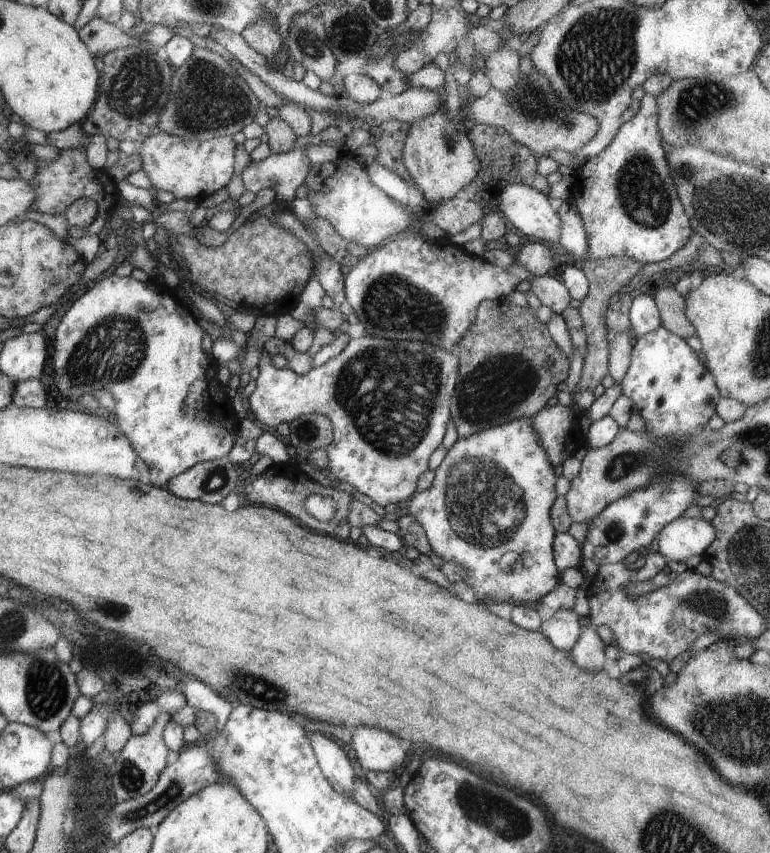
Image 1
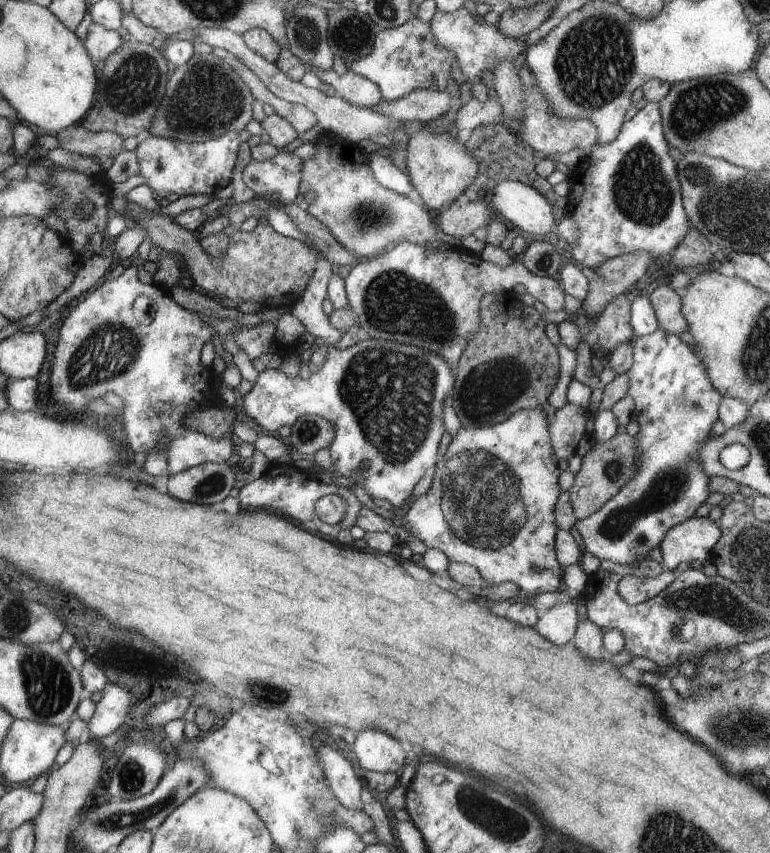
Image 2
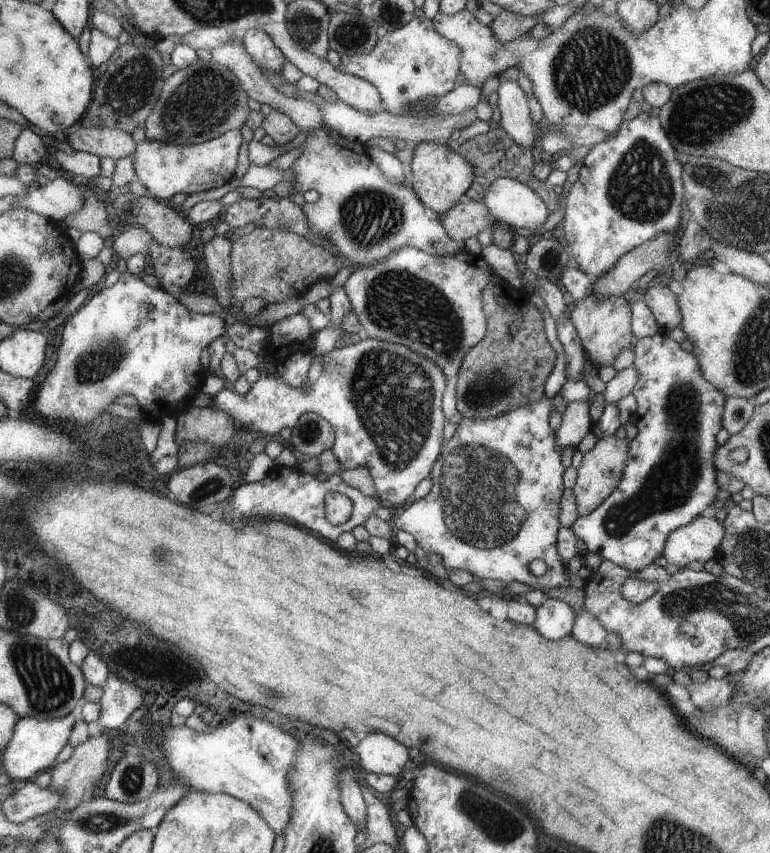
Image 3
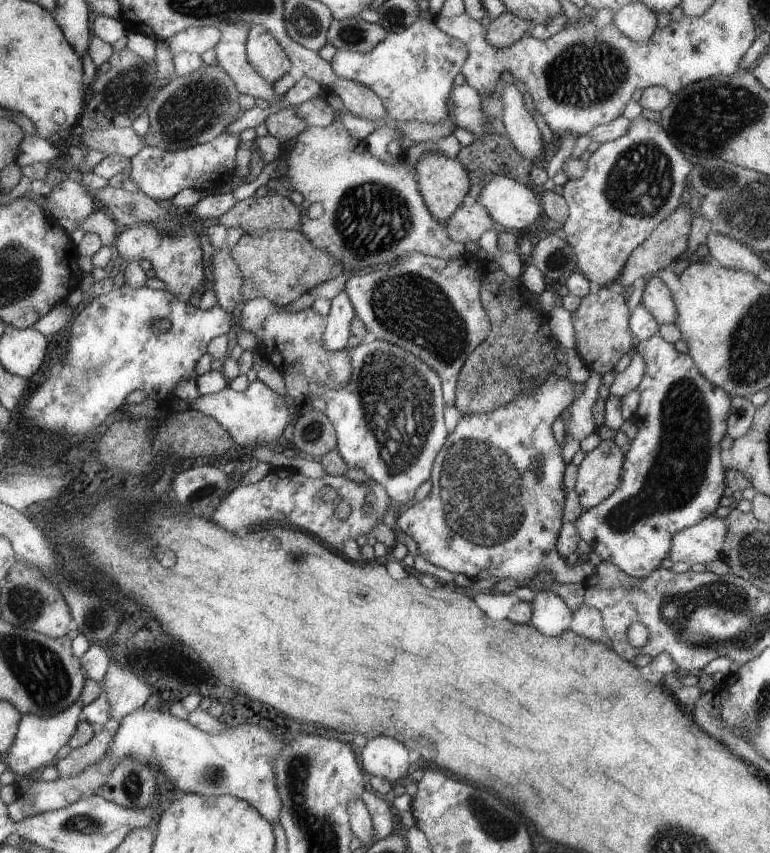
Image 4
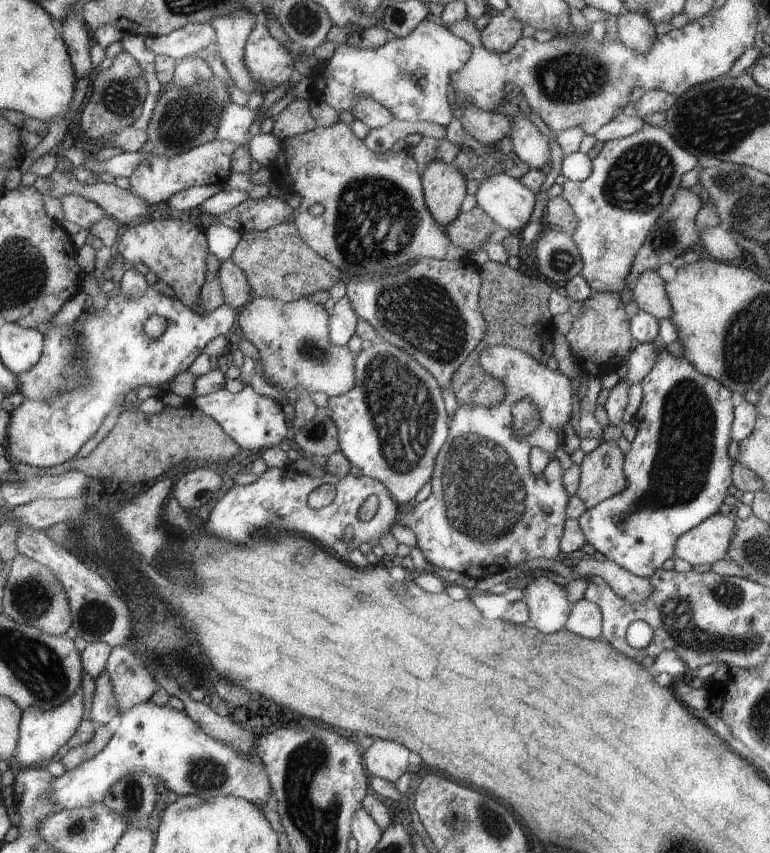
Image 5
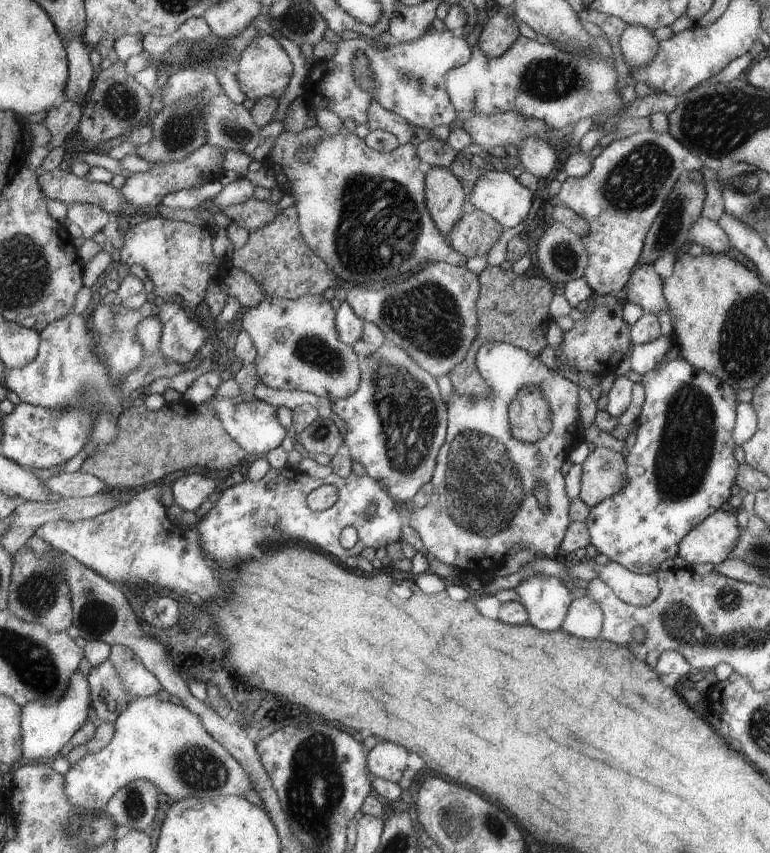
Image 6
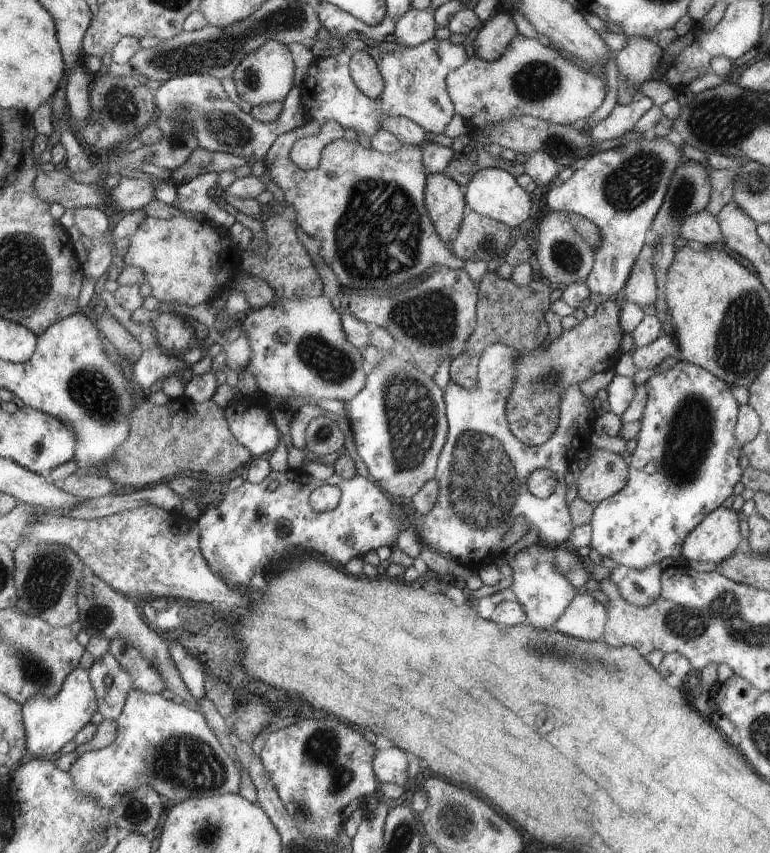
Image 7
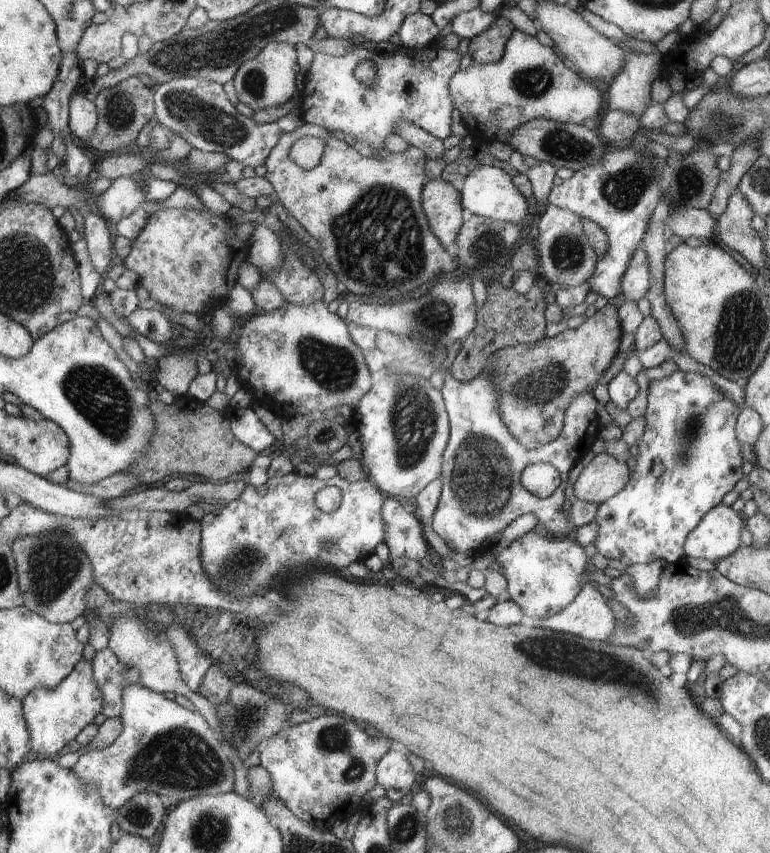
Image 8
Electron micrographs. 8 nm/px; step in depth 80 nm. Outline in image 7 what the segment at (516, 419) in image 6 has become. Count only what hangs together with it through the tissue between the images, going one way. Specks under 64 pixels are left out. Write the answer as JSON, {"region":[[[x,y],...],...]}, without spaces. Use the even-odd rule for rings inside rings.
{"region":[[[614,298],[606,299],[594,316],[587,317],[571,330],[563,330],[545,350],[539,347],[524,353],[515,365],[515,384],[506,402],[506,419],[511,434],[525,446],[545,444],[558,429],[559,405],[563,389],[578,389],[580,384],[600,372],[614,368],[621,356],[624,332],[619,322],[620,308]]]}

